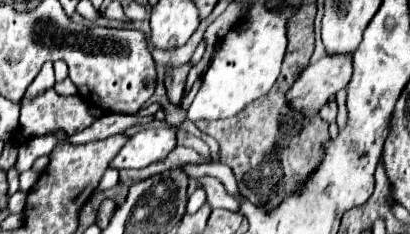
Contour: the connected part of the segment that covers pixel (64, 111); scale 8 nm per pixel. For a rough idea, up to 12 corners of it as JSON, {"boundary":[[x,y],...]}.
{"boundary":[[50,88],[22,102],[16,140],[94,124],[80,96]]}

